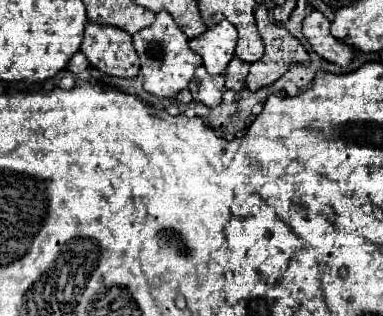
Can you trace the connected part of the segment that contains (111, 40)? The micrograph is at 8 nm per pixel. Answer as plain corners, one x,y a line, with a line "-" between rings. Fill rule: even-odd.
88,22
80,50
94,68
108,76
134,78
140,74
140,58
132,46
132,36
116,26

